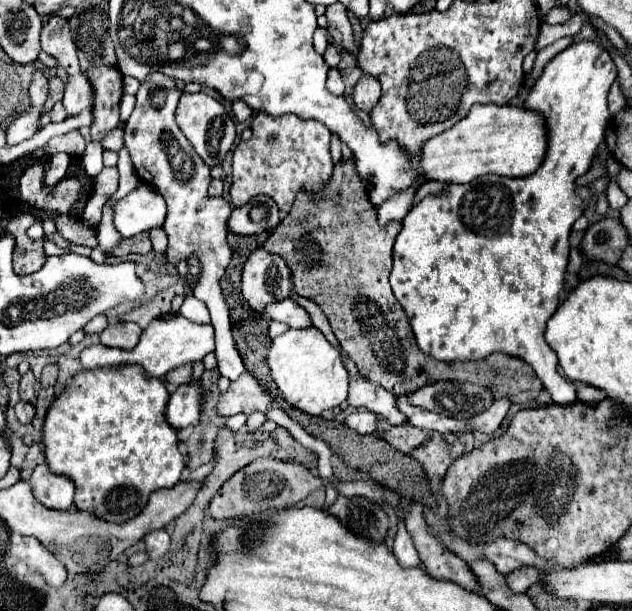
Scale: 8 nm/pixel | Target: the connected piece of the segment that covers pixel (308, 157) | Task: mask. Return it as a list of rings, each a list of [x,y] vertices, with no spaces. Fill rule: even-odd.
[[[256,114],[252,120],[252,138],[240,142],[234,150],[230,200],[234,206],[244,206],[250,198],[266,194],[278,204],[280,212],[286,214],[294,204],[298,190],[304,188],[314,192],[326,184],[326,178],[332,176],[332,166],[330,130],[322,122],[302,120],[294,114],[278,118]]]

